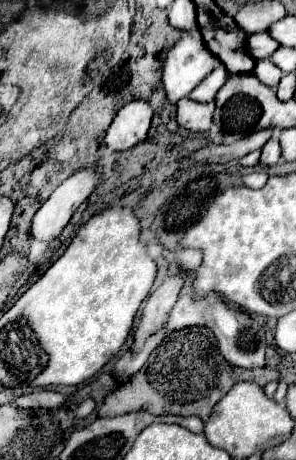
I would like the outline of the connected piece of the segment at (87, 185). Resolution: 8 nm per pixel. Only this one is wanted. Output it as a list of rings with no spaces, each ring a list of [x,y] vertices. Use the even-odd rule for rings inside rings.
[[[82,168],[62,182],[32,220],[32,236],[38,240],[50,240],[62,232],[76,208],[92,194],[100,174],[96,168]]]

